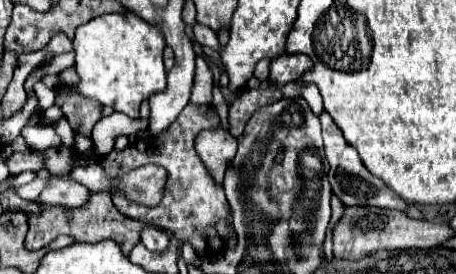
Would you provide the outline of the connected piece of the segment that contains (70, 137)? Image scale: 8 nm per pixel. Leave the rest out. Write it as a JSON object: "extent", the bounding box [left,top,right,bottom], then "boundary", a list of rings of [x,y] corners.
{"extent":[54,117,74,149],"boundary":[[[64,117],[54,125],[54,131],[60,135],[62,145],[66,145],[68,149],[74,149],[74,131],[72,131],[70,123],[66,123],[66,119],[64,119]]]}

